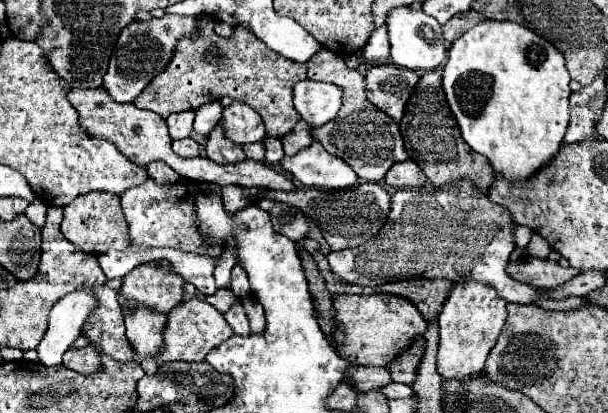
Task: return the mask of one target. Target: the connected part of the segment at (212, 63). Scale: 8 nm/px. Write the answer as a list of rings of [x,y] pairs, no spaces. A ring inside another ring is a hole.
[[[197,20],[197,36],[183,36],[177,42],[173,60],[167,64],[165,72],[157,74],[155,80],[145,86],[135,100],[135,106],[167,118],[173,112],[197,110],[201,104],[231,96],[257,110],[265,122],[267,134],[281,138],[285,132],[291,132],[297,120],[301,120],[299,112],[293,108],[291,92],[293,86],[305,78],[305,64],[277,56],[277,52],[269,50],[249,30],[235,28],[229,38],[221,38],[213,32],[213,20]]]

